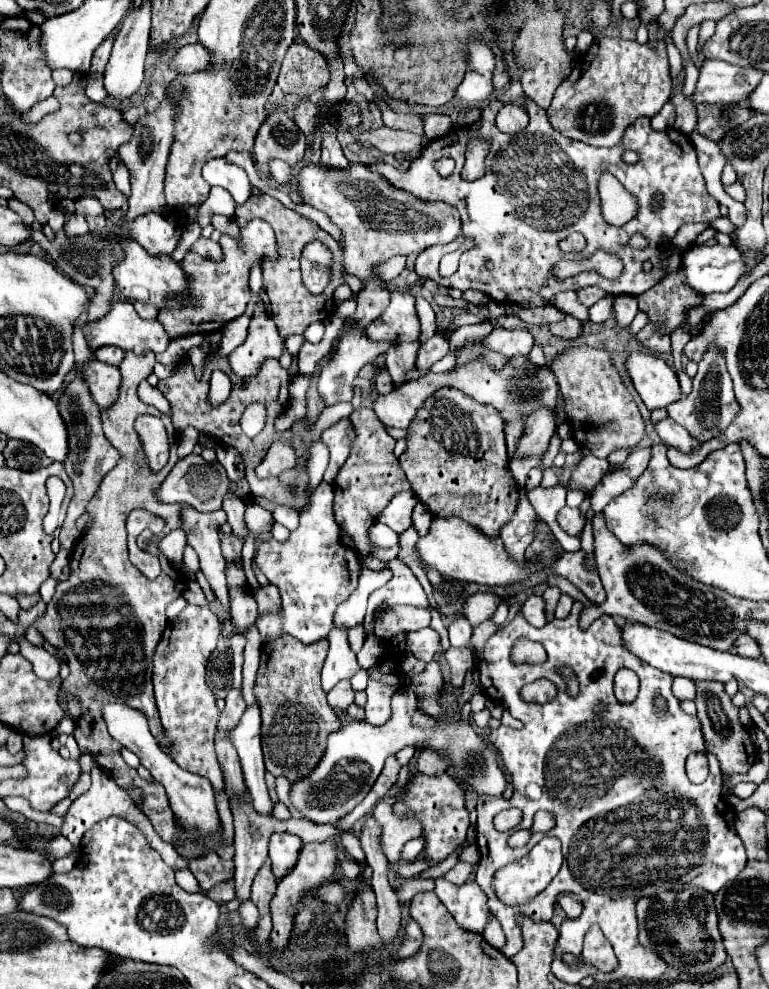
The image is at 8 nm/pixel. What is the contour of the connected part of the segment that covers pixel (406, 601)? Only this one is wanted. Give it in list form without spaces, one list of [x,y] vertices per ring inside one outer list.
[[[368,559],[368,567],[372,571],[390,569],[394,573],[394,577],[384,587],[374,591],[370,595],[370,599],[368,599],[364,620],[364,627],[367,633],[373,633],[374,615],[380,609],[384,609],[384,607],[390,607],[390,605],[420,605],[420,607],[428,607],[428,599],[426,599],[426,593],[422,589],[422,585],[418,583],[414,573],[402,561],[392,559],[386,565],[382,565],[380,559]]]

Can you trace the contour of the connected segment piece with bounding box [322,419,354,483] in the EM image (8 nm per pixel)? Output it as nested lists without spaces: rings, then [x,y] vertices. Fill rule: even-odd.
[[[340,419],[338,423],[330,425],[328,429],[322,431],[322,441],[328,445],[330,449],[330,463],[328,469],[324,473],[324,481],[332,483],[340,465],[344,465],[348,453],[350,453],[350,443],[352,443],[352,425],[348,419]]]

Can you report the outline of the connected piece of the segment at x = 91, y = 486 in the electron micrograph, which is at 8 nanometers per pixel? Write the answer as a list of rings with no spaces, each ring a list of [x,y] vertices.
[[[84,365],[76,367],[76,377],[60,391],[60,397],[58,397],[60,415],[64,417],[64,423],[68,425],[68,443],[70,445],[68,445],[68,461],[64,461],[64,469],[66,469],[68,477],[74,483],[74,497],[72,497],[72,501],[68,505],[66,521],[62,525],[62,531],[60,531],[60,543],[62,543],[64,549],[60,549],[60,553],[52,561],[50,577],[58,577],[62,573],[62,569],[64,569],[64,565],[68,565],[68,555],[70,555],[68,551],[80,539],[80,533],[76,531],[76,519],[86,511],[86,505],[94,497],[96,489],[100,487],[100,481],[118,463],[118,451],[112,449],[110,441],[104,437],[102,423],[100,423],[100,407],[92,401],[90,389],[88,389],[88,385],[86,385],[86,381],[82,377],[82,367]]]

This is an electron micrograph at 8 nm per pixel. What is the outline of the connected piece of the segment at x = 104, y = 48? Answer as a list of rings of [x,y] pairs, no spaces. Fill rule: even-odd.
[[[112,39],[102,41],[102,43],[98,45],[98,49],[94,51],[94,55],[92,55],[92,67],[90,67],[90,71],[104,73],[104,67],[106,67],[106,63],[108,63],[110,51],[112,51]]]

